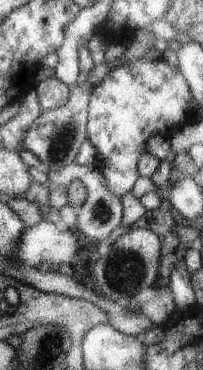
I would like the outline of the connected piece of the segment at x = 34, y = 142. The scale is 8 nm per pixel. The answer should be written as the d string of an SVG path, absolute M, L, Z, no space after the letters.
M84 83L71 85L68 99L58 107L48 111L41 111L37 118L30 124L25 131L23 138L20 139L22 148L34 154L41 165L58 165L59 167L71 164L77 148L81 146L81 142L87 138L86 136L86 104L89 98L91 85Z

